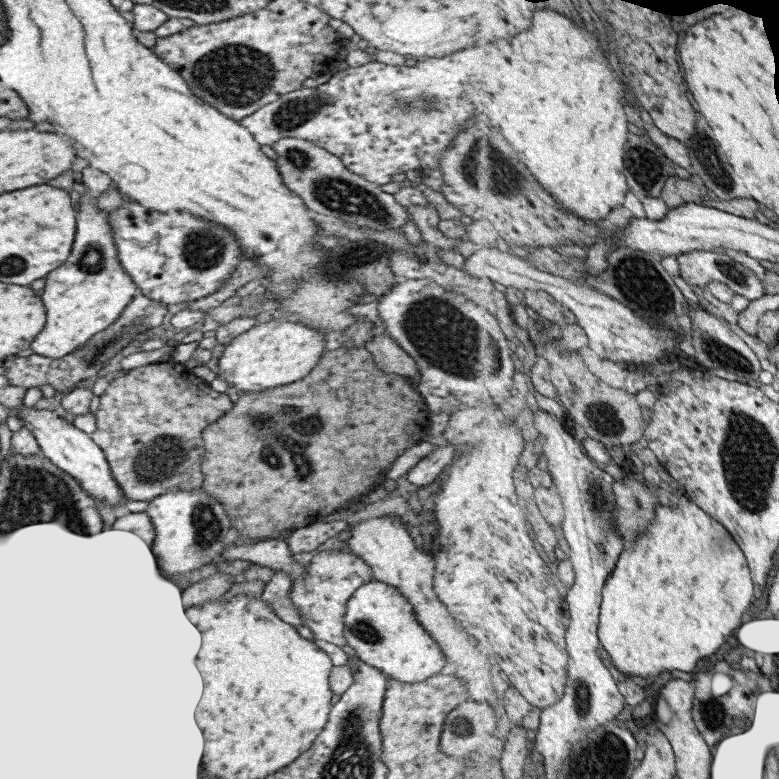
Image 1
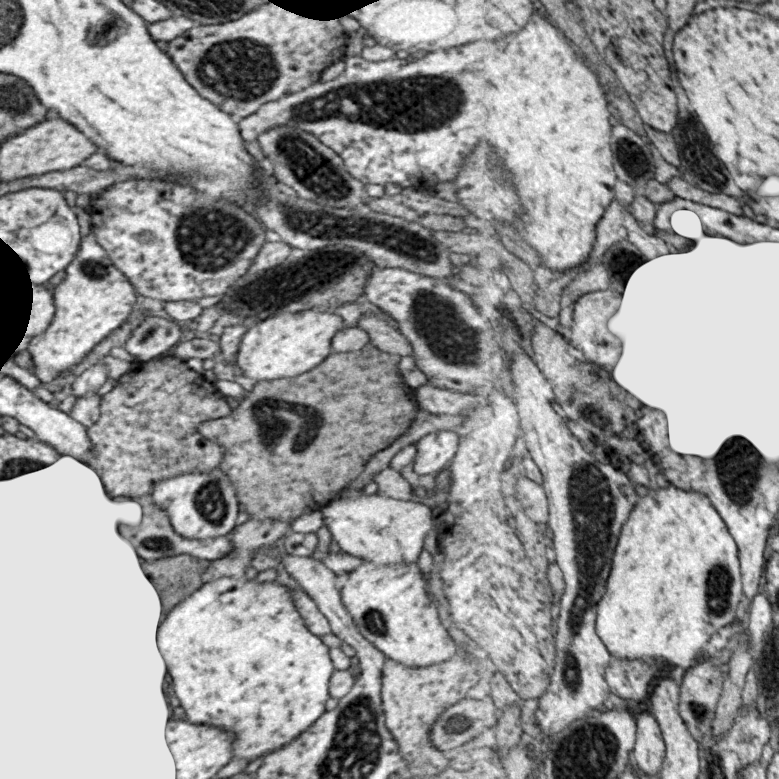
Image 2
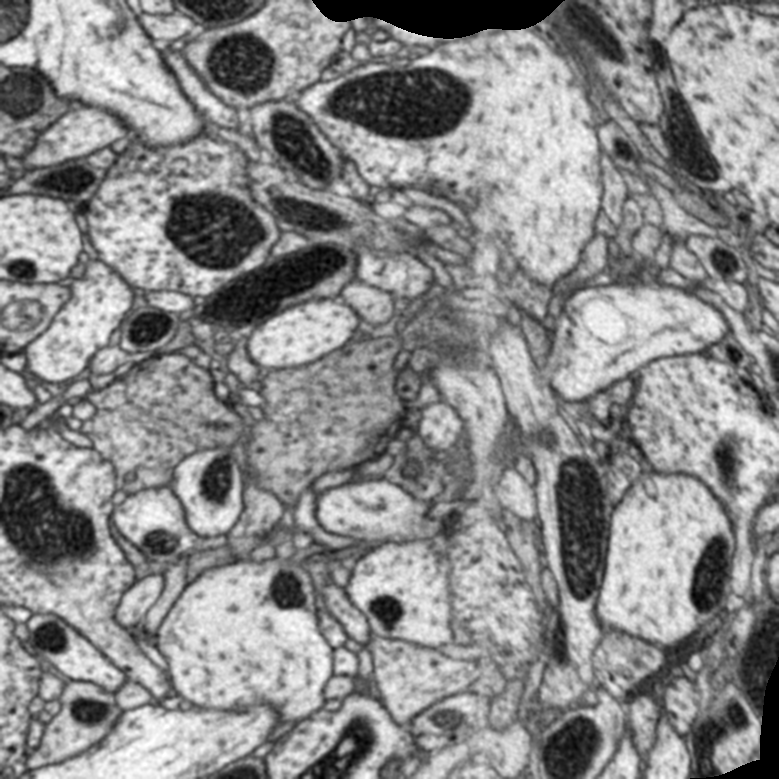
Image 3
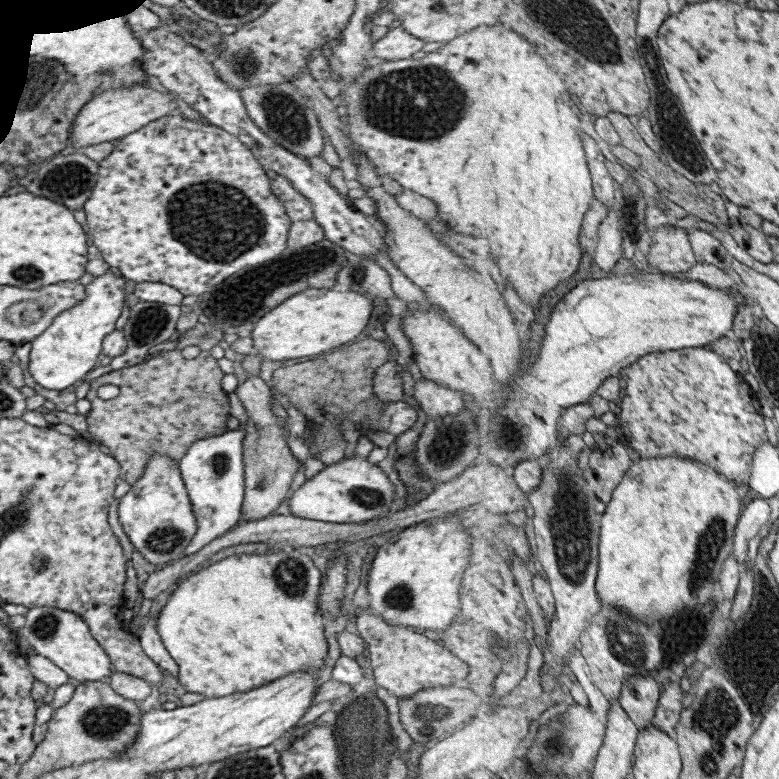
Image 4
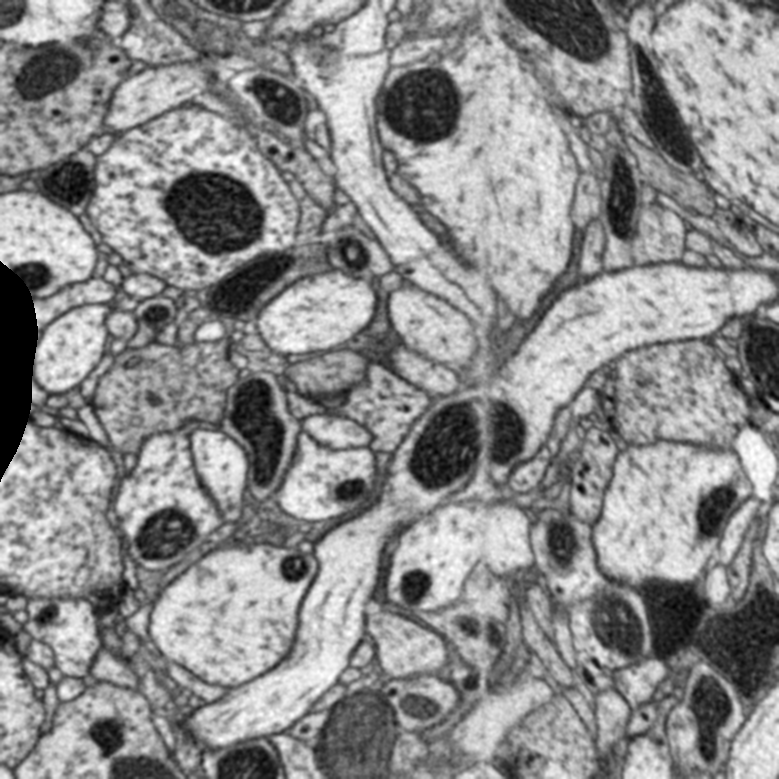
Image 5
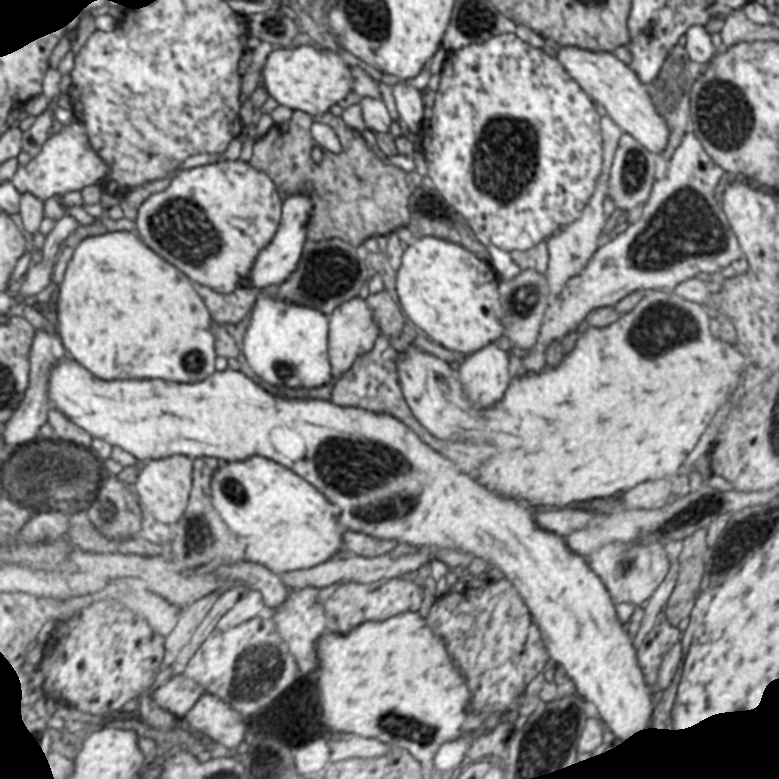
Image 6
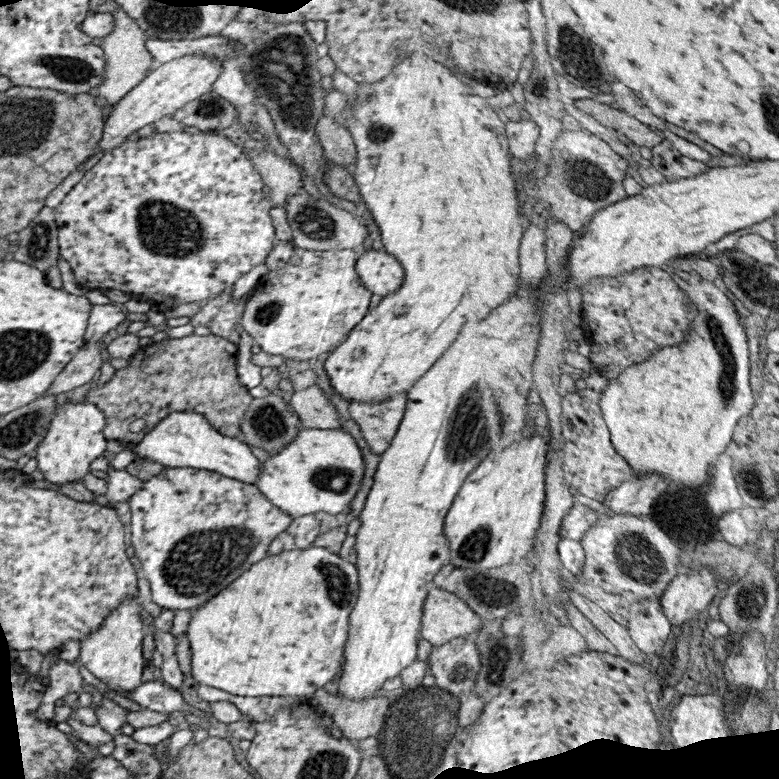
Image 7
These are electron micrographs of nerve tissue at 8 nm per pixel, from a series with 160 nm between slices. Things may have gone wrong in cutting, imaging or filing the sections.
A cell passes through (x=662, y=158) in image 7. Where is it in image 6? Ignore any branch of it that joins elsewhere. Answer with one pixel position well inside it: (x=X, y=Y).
(x=650, y=657)

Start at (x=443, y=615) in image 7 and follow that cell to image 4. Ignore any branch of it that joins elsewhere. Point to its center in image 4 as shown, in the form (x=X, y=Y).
(x=403, y=663)

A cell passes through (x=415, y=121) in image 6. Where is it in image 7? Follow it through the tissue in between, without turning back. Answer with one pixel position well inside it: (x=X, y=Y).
(x=103, y=319)

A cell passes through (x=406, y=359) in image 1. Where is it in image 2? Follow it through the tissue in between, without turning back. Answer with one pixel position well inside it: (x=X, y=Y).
(x=380, y=334)

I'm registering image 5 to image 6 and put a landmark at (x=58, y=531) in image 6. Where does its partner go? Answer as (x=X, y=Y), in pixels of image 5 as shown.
(x=409, y=750)

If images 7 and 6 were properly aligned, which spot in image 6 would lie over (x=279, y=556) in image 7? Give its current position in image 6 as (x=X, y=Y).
(x=208, y=306)

